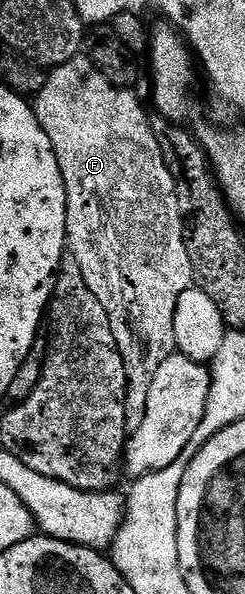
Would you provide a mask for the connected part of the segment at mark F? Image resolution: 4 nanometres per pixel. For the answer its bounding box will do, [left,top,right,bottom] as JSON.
[33,55,193,434]

